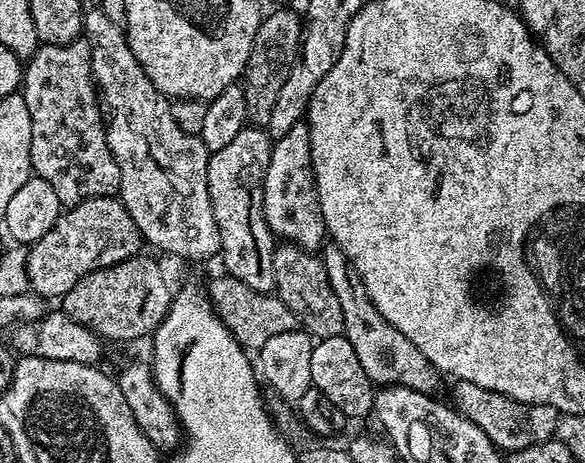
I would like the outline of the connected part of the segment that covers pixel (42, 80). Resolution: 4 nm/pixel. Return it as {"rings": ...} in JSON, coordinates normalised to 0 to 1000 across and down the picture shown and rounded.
{"rings":[[[138,80],[113,97],[79,93],[65,99],[39,147],[38,203],[44,235],[51,235],[51,348],[60,384],[85,391],[92,417],[99,417],[99,434],[111,449],[176,421],[197,423],[205,408],[205,367],[188,330],[178,285],[181,259],[174,246],[164,181],[157,177],[157,125],[150,86]]]}

